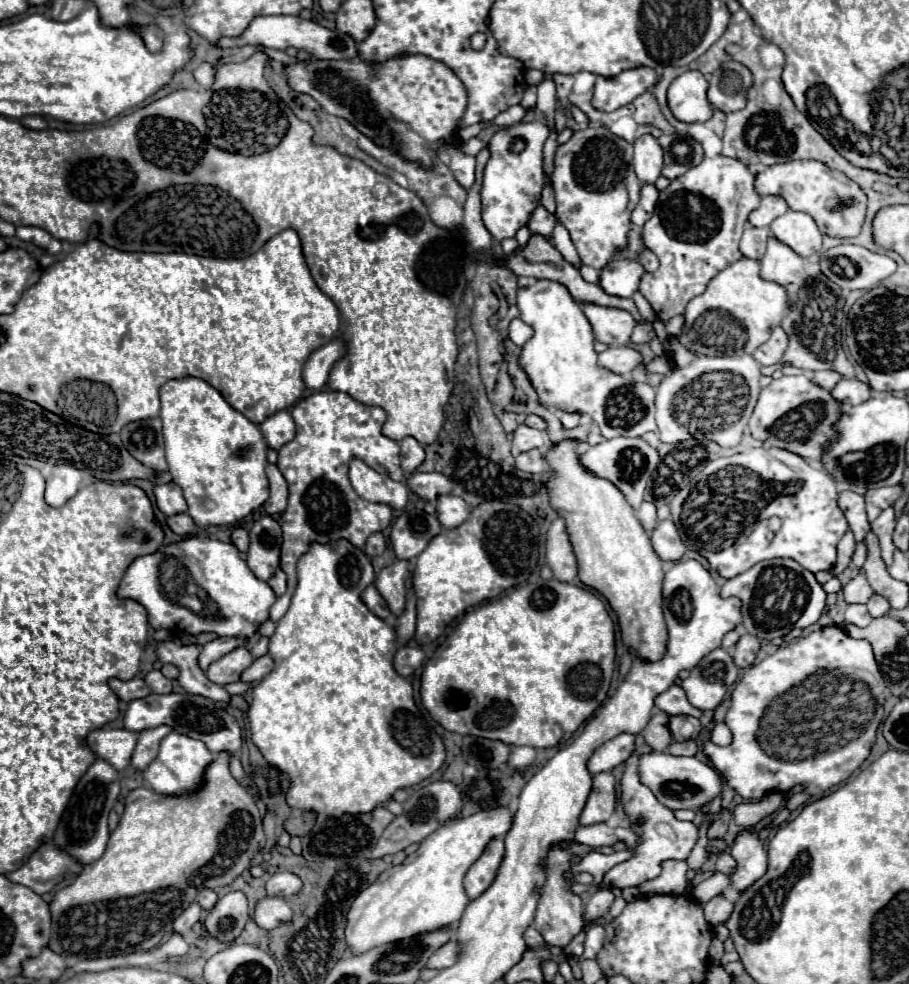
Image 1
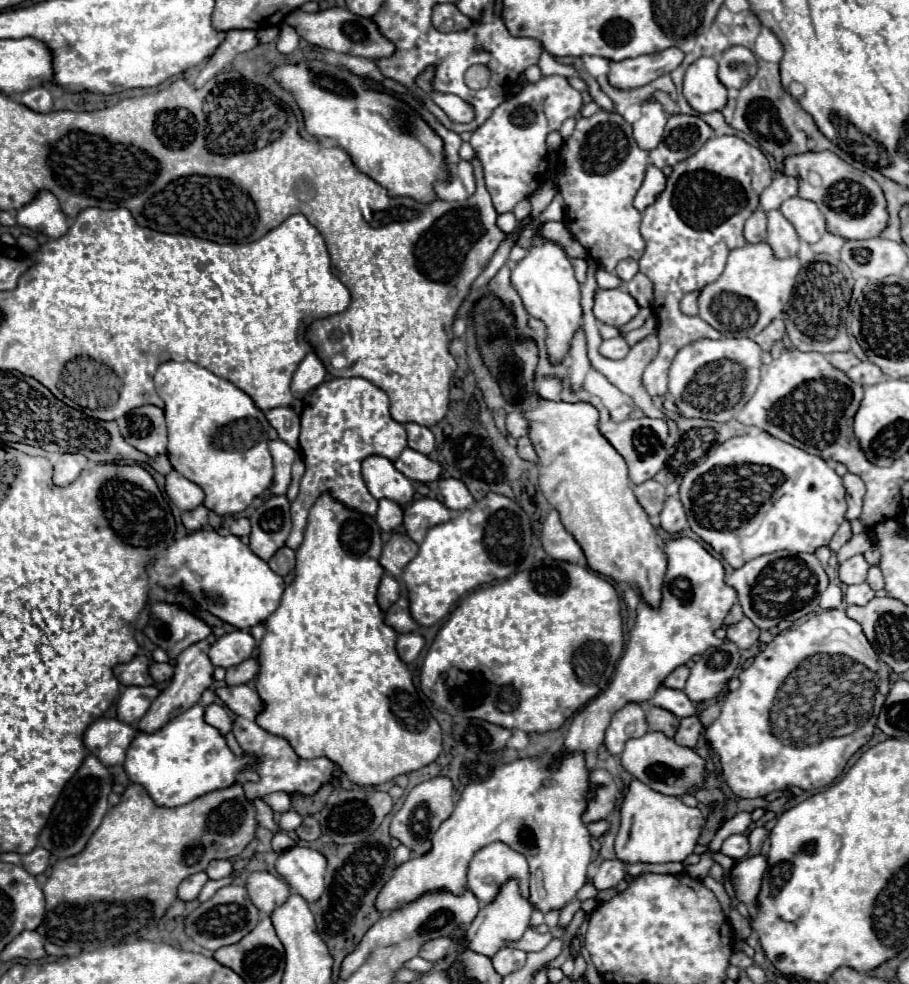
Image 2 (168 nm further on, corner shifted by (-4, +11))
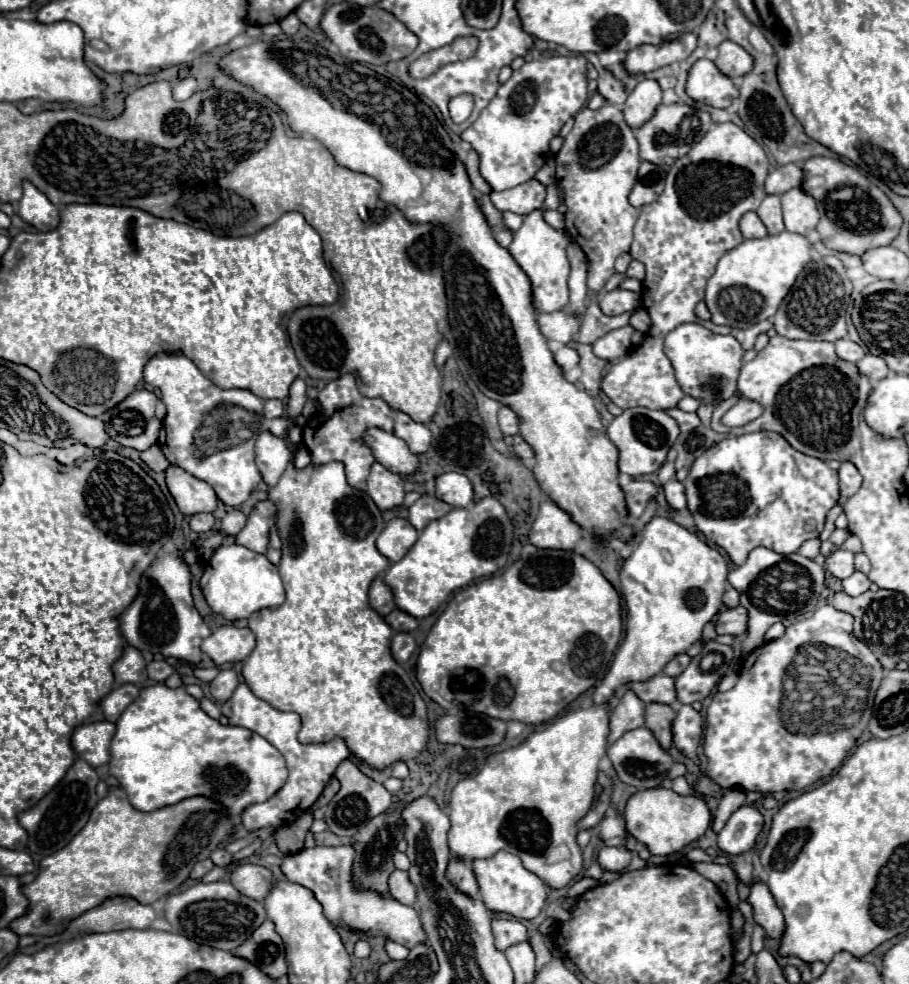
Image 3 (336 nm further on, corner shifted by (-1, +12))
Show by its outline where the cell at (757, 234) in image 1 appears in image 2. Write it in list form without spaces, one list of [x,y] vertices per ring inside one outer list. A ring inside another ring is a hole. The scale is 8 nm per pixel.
[[[757,209],[745,225],[745,241],[747,243],[761,243],[767,237],[767,213]]]

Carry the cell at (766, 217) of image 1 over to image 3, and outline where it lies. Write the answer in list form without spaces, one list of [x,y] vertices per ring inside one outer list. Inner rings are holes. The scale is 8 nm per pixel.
[[[786,164],[772,170],[766,178],[766,192],[768,194],[784,194],[792,188],[802,184],[802,168],[796,164]]]

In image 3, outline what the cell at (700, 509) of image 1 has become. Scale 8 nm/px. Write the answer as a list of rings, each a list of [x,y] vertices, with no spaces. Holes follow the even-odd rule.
[[[752,432],[726,438],[710,446],[684,480],[688,510],[708,542],[722,548],[734,564],[744,564],[750,550],[764,546],[778,554],[792,554],[808,538],[818,538],[828,510],[838,502],[838,472],[826,462],[794,450],[778,432]]]

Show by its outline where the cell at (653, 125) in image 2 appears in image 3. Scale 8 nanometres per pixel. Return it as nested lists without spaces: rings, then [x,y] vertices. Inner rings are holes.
[[[642,80],[638,86],[628,94],[628,100],[624,102],[624,120],[630,128],[636,128],[636,124],[642,124],[652,116],[656,110],[656,104],[662,102],[662,90],[656,80]]]

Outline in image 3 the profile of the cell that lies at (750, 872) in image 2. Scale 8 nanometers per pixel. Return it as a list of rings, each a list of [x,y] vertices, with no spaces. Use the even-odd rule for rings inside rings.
[[[756,882],[756,884],[752,884],[750,890],[752,892],[750,892],[748,902],[754,908],[754,920],[756,920],[756,924],[760,924],[770,938],[782,940],[782,934],[786,930],[784,916],[782,916],[780,908],[776,906],[776,902],[774,902],[768,886]]]

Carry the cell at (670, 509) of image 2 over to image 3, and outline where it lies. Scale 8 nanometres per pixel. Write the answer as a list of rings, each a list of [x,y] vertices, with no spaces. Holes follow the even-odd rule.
[[[670,480],[670,482],[664,486],[664,492],[666,492],[668,504],[670,504],[674,510],[684,510],[684,508],[686,508],[686,496],[684,496],[684,486],[682,486],[682,482]]]

